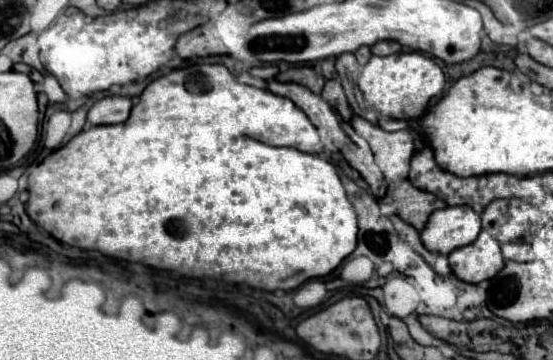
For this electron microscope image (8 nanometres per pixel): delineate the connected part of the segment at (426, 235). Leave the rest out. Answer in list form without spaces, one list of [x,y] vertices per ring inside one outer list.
[[[469,205],[445,207],[429,215],[429,221],[421,231],[421,241],[425,249],[449,255],[453,249],[473,243],[479,231],[481,217]]]

